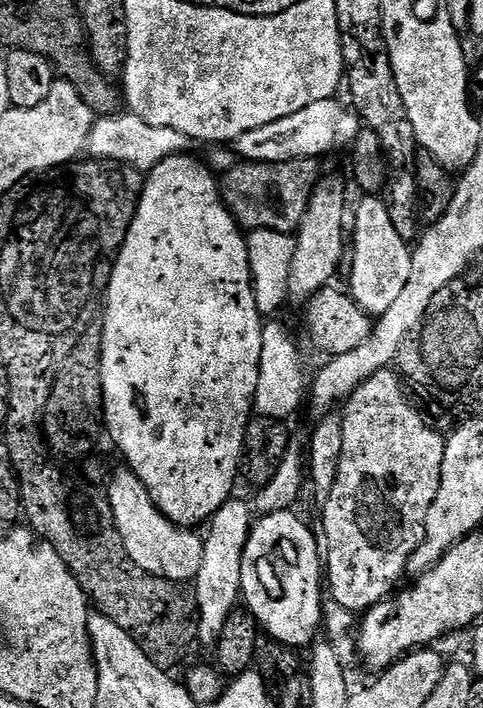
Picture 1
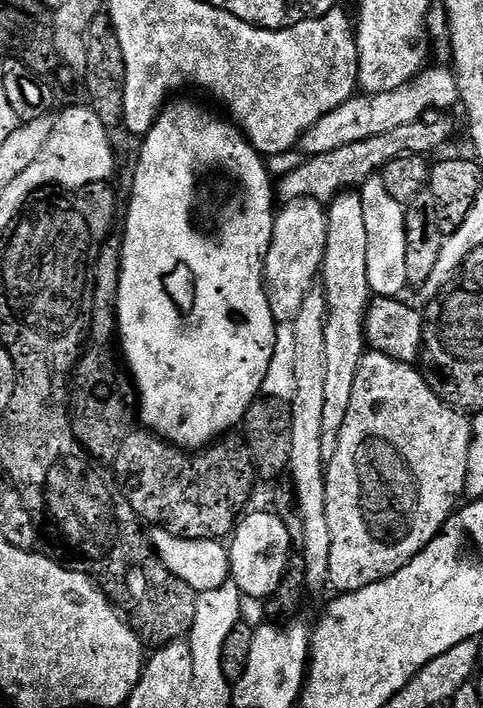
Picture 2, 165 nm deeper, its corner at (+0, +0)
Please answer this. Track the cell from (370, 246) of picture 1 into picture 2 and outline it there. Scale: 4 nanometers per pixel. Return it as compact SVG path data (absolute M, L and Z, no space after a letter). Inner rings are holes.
M377 174L361 184L358 193L361 196L367 229L367 273L369 288L373 297L401 295L403 288L409 287L406 278L406 208L399 204L390 190L386 190L383 175Z

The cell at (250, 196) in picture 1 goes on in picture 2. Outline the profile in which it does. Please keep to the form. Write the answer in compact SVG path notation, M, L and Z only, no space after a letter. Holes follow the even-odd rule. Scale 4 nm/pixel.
M438 114L436 118L418 123L406 123L389 130L387 134L378 134L378 138L366 138L366 142L354 142L338 150L330 150L321 156L313 156L300 164L293 172L288 172L278 180L278 196L281 201L310 198L321 202L331 202L340 193L359 189L370 177L383 173L384 167L394 158L403 156L426 156L442 147L454 134L456 122L448 114ZM448 116L448 117L446 117ZM434 118L434 119L433 119ZM281 196L281 197L280 197Z

